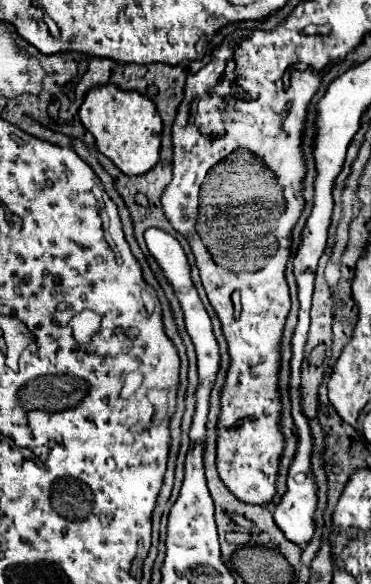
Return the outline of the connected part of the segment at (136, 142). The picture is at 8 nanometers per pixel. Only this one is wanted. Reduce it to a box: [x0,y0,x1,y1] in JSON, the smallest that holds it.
[80,85,162,175]

